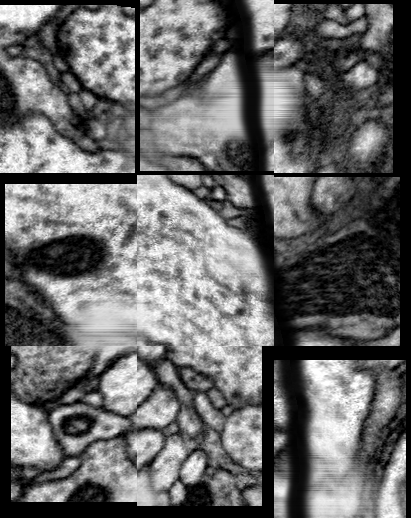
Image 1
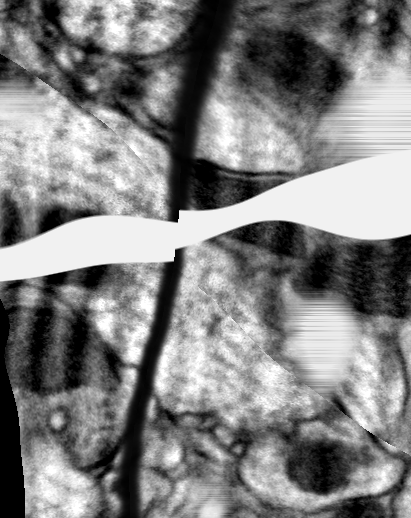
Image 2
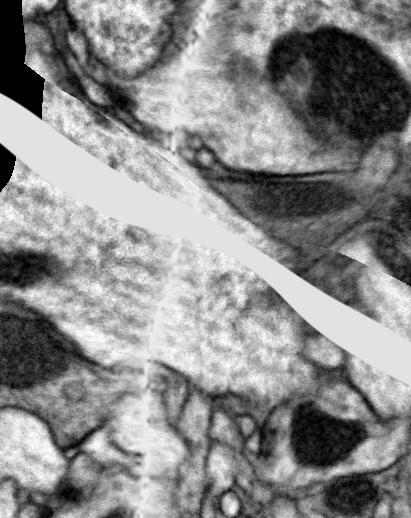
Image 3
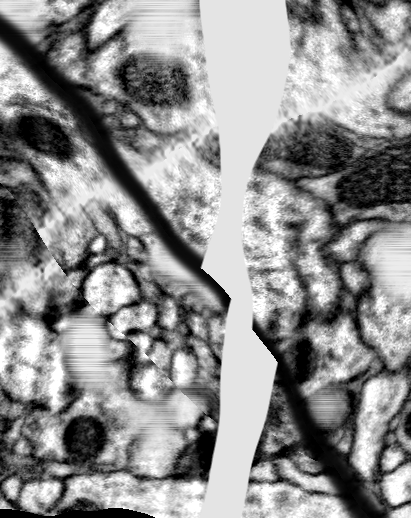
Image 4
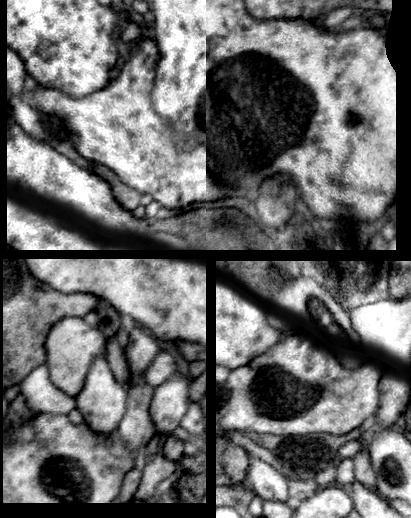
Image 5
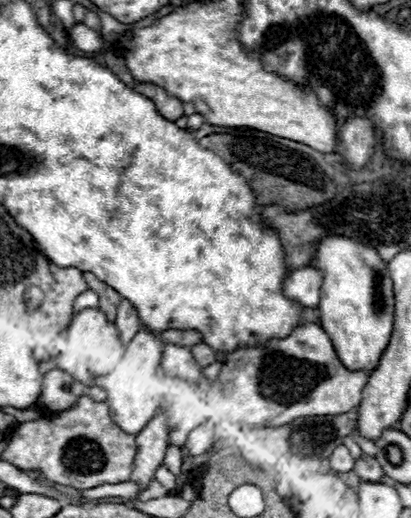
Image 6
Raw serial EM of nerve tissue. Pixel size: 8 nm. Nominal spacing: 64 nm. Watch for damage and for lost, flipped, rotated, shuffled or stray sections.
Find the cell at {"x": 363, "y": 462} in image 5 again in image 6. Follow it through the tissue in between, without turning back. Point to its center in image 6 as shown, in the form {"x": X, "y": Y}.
{"x": 367, "y": 468}

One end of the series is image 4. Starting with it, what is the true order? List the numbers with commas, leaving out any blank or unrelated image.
4, 1, 2, 6, 3, 5

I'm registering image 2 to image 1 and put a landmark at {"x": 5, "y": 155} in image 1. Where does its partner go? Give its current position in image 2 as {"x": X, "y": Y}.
{"x": 21, "y": 127}

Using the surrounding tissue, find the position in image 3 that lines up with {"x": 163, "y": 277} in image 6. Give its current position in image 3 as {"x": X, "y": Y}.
{"x": 206, "y": 347}

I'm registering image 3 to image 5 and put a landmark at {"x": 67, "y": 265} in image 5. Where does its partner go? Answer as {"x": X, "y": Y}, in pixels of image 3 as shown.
{"x": 114, "y": 350}

